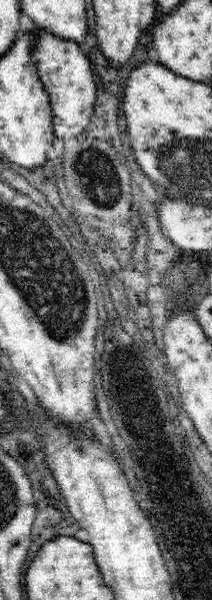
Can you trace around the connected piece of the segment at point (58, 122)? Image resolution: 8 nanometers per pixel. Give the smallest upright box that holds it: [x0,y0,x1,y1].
[32,29,98,141]

